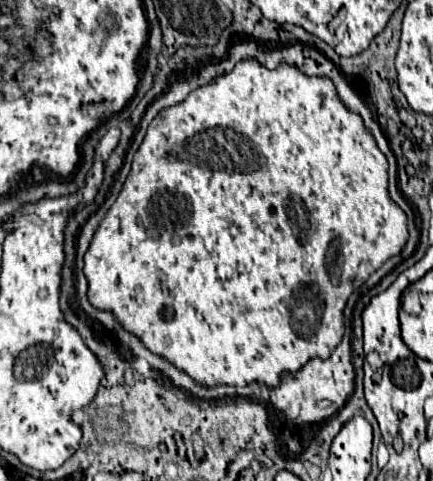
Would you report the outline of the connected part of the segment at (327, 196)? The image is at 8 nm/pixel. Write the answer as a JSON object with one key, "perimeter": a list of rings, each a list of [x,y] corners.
{"perimeter":[[[243,59],[233,71],[191,91],[181,103],[161,109],[149,123],[147,135],[133,157],[131,173],[125,179],[117,201],[93,233],[83,257],[83,273],[89,283],[87,299],[95,309],[113,313],[119,325],[139,337],[151,353],[169,359],[173,367],[185,371],[199,385],[265,383],[273,389],[285,373],[299,371],[309,359],[327,359],[331,355],[343,338],[343,310],[355,283],[365,283],[389,257],[399,255],[407,239],[407,215],[387,193],[387,159],[379,151],[373,133],[365,127],[361,115],[343,105],[333,81],[329,77],[309,77],[301,73],[297,65],[279,63],[277,69],[267,69],[257,59]]]}

